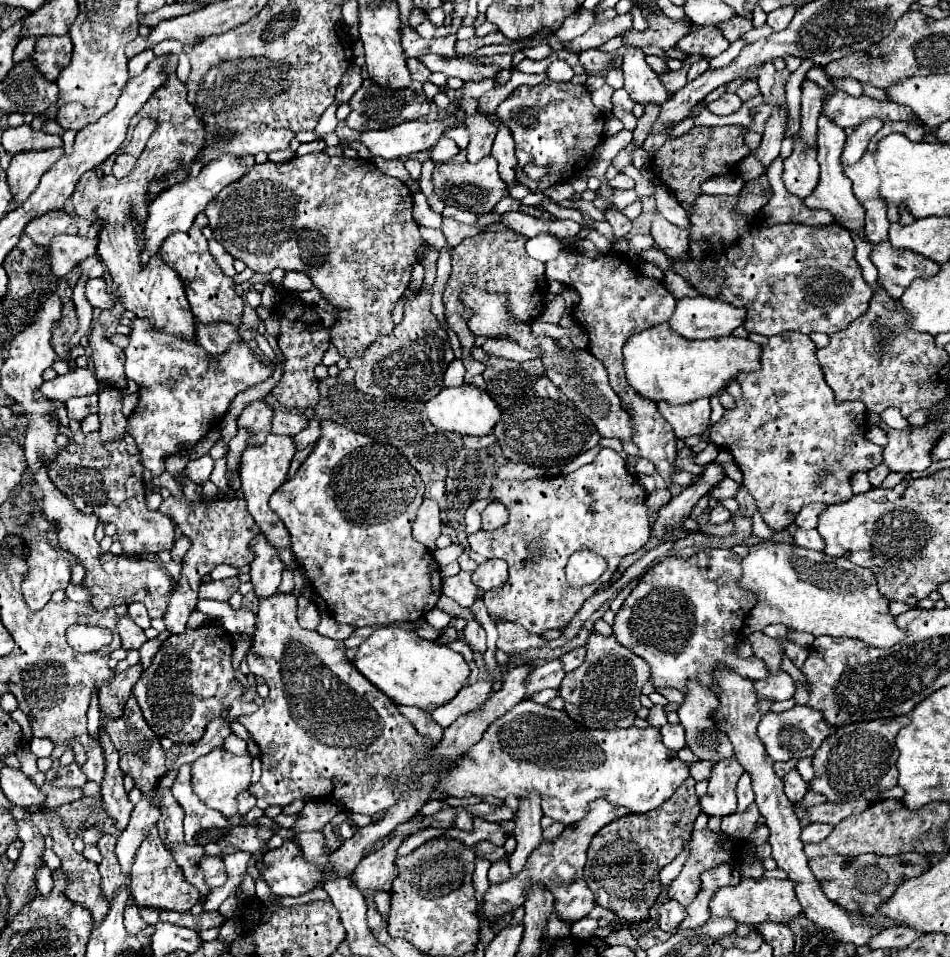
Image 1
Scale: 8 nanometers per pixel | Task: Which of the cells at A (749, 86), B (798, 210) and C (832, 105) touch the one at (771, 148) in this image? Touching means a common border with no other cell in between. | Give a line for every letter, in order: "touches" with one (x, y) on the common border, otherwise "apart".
A: apart
B: touches (772, 161)
C: apart

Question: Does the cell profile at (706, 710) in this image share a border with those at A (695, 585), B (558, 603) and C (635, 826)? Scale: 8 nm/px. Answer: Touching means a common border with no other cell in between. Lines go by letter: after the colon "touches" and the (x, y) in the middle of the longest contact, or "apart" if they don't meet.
A: touches (702, 686)
B: apart
C: apart

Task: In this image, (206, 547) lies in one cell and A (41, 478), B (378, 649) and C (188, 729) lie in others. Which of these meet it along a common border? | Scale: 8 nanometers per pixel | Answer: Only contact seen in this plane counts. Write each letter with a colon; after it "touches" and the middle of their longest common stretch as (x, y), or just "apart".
A: touches (166, 599)
B: apart
C: touches (179, 632)

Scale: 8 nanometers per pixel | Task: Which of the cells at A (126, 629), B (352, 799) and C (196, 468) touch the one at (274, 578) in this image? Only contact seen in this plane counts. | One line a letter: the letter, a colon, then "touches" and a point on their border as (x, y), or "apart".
A: apart
B: touches (268, 596)
C: apart

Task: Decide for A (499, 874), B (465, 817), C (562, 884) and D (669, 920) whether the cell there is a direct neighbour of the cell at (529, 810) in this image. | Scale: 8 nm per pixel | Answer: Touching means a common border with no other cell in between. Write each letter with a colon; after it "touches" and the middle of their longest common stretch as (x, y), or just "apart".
A: touches (509, 868)
B: apart
C: touches (530, 855)
D: apart

